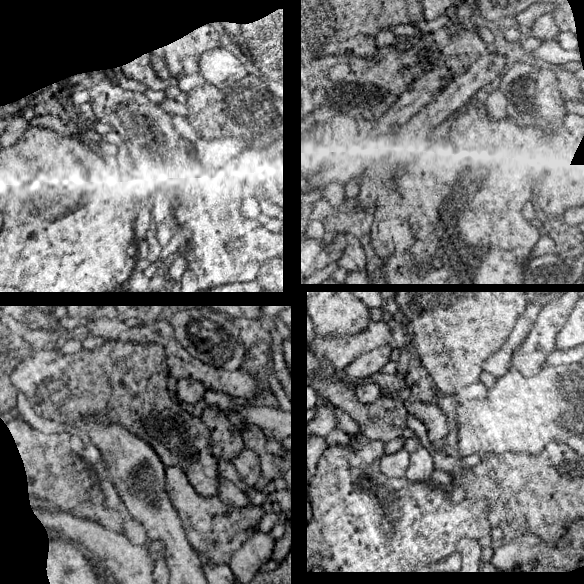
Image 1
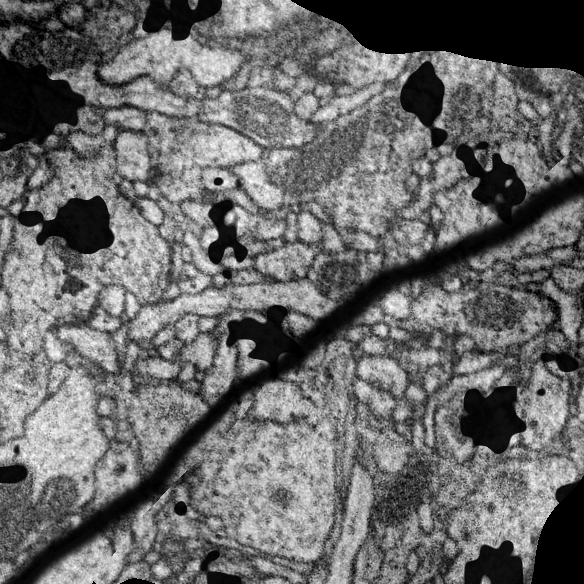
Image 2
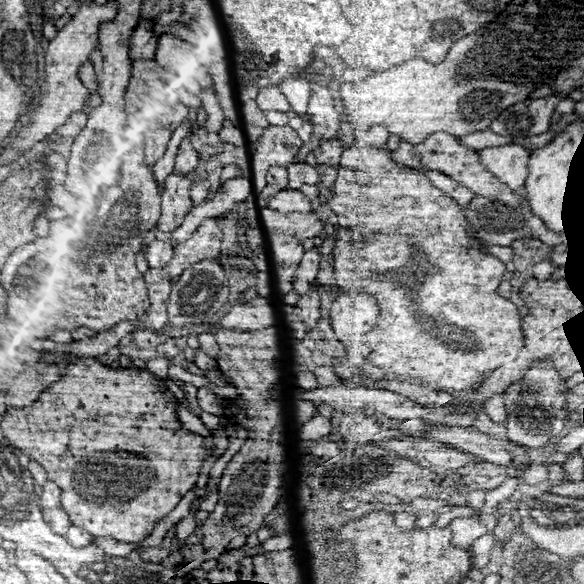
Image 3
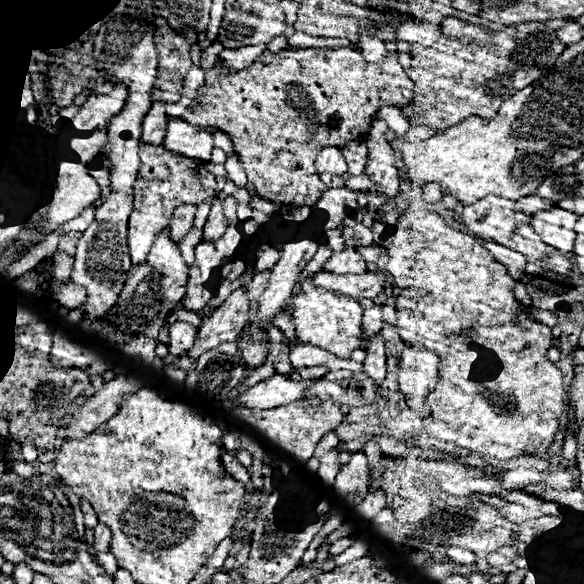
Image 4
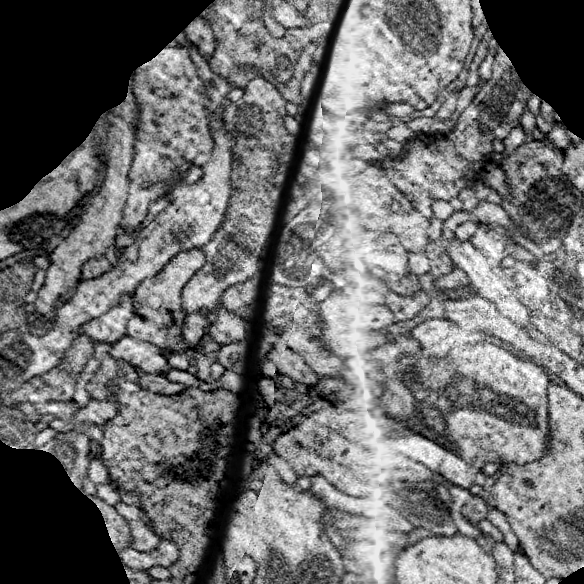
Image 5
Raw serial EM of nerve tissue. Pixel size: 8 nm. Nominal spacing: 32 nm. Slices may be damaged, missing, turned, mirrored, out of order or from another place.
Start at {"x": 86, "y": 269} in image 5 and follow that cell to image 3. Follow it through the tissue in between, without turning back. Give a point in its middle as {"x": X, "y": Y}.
{"x": 85, "y": 74}

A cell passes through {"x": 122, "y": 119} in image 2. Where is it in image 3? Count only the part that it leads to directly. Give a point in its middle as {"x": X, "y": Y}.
{"x": 142, "y": 40}

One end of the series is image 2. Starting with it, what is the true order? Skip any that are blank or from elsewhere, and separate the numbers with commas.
2, 4, 3, 1, 5

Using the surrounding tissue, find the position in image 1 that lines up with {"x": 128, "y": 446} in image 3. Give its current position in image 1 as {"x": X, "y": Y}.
{"x": 85, "y": 214}

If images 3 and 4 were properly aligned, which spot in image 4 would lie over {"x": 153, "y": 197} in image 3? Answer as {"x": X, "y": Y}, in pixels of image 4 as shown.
{"x": 179, "y": 272}

